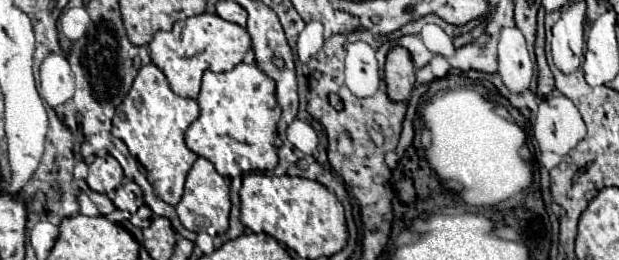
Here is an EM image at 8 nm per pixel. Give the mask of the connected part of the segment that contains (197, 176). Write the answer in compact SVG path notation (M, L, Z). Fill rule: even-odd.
M199 158L187 174L185 194L181 202L175 206L181 224L191 232L205 232L209 236L219 236L225 234L229 228L229 208L231 200L229 200L227 180L215 170L215 166L209 160Z

